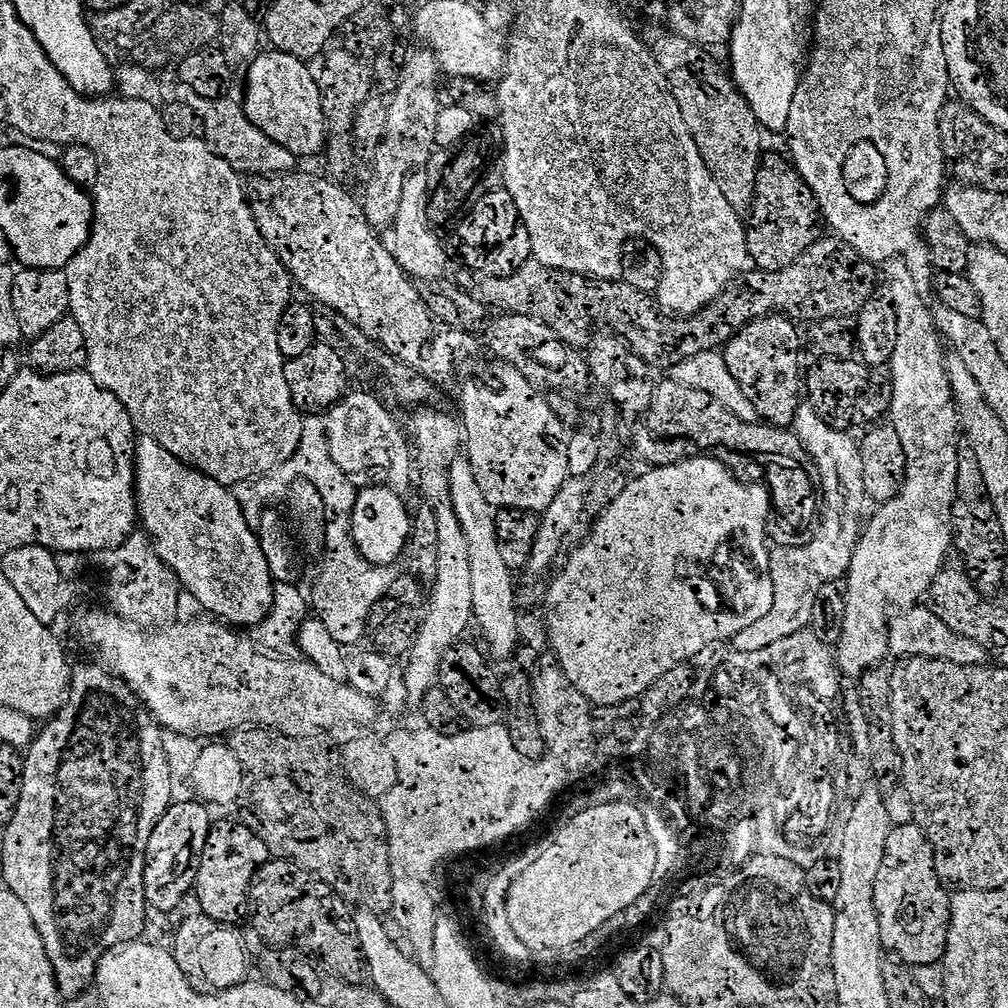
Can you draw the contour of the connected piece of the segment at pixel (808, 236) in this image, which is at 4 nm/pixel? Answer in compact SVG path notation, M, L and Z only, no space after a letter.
M767 153L761 159L761 171L756 175L755 198L746 220L749 261L759 271L788 269L821 239L817 225L821 220L816 196L800 173L785 157Z

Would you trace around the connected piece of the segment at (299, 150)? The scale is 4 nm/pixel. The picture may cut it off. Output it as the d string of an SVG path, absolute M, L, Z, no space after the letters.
M261 51L247 65L248 85L244 88L244 113L278 146L290 150L297 158L316 156L325 151L329 121L324 118L322 98L305 61L289 52Z

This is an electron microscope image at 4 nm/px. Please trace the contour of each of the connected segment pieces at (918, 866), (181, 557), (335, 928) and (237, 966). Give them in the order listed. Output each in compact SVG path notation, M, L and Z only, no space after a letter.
M904 822L904 825L893 827L889 834L888 841L886 842L886 854L882 860L882 870L878 870L878 882L874 882L874 906L878 910L878 926L880 927L880 937L884 943L885 949L889 953L892 952L897 961L903 962L910 966L910 958L914 958L916 950L922 948L922 942L934 942L936 934L948 934L950 930L950 918L952 917L952 902L950 899L949 889L941 884L938 874L936 873L936 855L932 849L932 843L928 840L928 836L920 829L920 826Z
M141 435L136 441L136 507L143 531L154 541L156 555L164 567L174 573L183 591L198 598L205 613L232 626L262 623L273 607L274 579L257 533L248 524L231 487L174 458L174 454L161 446L155 435Z
M273 859L264 867L256 871L251 884L248 885L248 899L246 912L252 915L252 928L265 940L272 944L273 949L296 948L299 952L305 952L313 958L321 958L321 963L326 964L332 952L336 952L336 964L344 968L342 979L348 984L363 984L366 980L366 965L364 951L360 948L360 942L354 931L354 920L343 908L345 905L337 896L334 889L322 882L316 876L312 876L304 868L290 863L288 860Z
M201 914L188 916L181 922L176 932L174 955L182 974L193 988L215 994L249 979L244 940L236 930L231 924L222 924Z

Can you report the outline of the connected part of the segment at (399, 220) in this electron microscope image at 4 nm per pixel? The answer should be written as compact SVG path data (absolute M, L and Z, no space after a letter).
M424 170L414 171L405 180L399 210L390 228L392 236L388 238L392 257L399 262L405 273L418 280L439 277L441 268L447 264L448 258L450 259L445 243L442 244L434 234L436 232L429 220L428 204L432 183L430 184L426 173Z

